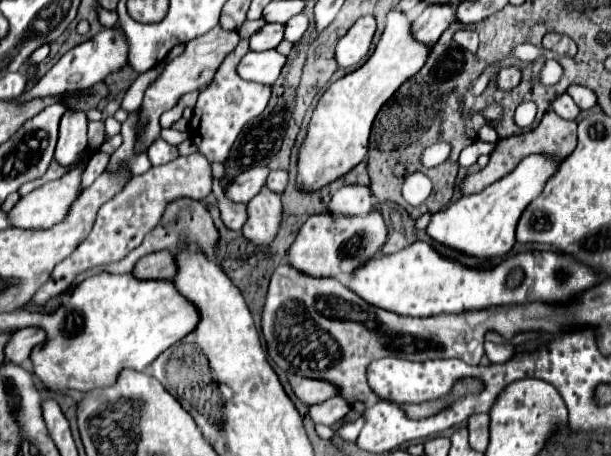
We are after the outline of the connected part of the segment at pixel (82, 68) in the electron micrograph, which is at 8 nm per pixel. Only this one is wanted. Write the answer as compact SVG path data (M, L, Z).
M103 27L97 35L93 35L91 39L83 41L81 45L73 47L71 51L67 51L29 91L25 91L23 95L19 95L17 99L35 99L35 97L47 97L47 95L55 95L55 93L65 93L65 91L73 91L73 89L85 89L91 87L95 83L101 83L107 75L121 71L123 67L129 67L129 41L127 35L123 35L121 29L117 27Z

